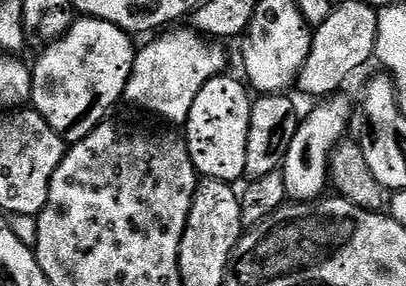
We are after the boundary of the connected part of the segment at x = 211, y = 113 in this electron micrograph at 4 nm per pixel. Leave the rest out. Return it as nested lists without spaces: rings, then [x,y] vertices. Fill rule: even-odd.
[[[226,77],[208,80],[208,84],[200,88],[196,100],[192,100],[188,120],[184,123],[184,137],[192,164],[202,178],[215,178],[234,184],[246,172],[252,94],[241,81],[238,83],[236,79]]]

